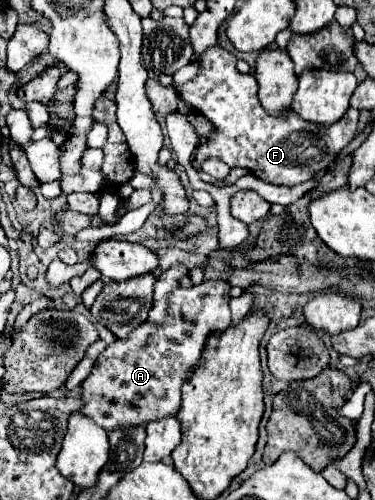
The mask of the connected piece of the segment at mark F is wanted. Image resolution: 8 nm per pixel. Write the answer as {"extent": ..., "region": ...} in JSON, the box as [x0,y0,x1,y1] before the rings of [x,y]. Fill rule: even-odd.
{"extent":[174,46,358,186],"region":[[[212,46],[200,56],[198,74],[182,86],[174,84],[178,96],[214,126],[214,132],[206,136],[206,142],[196,150],[196,162],[220,158],[230,168],[248,168],[268,184],[296,186],[314,178],[318,172],[324,172],[338,152],[358,136],[356,108],[348,108],[348,112],[330,126],[306,122],[294,110],[288,110],[282,116],[268,114],[258,102],[256,78],[240,74],[234,68],[236,62],[238,60],[228,50]]]}

